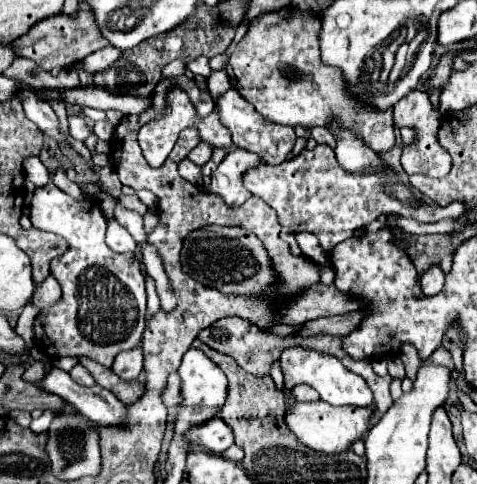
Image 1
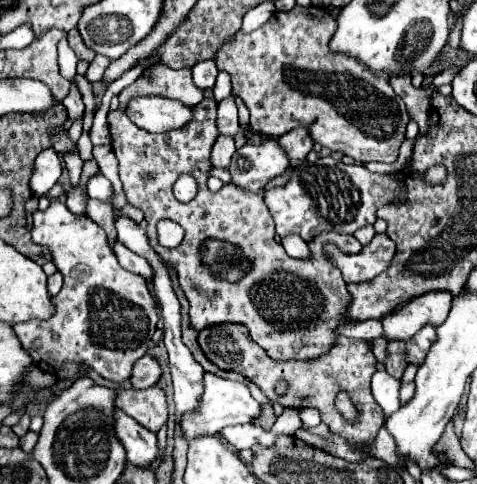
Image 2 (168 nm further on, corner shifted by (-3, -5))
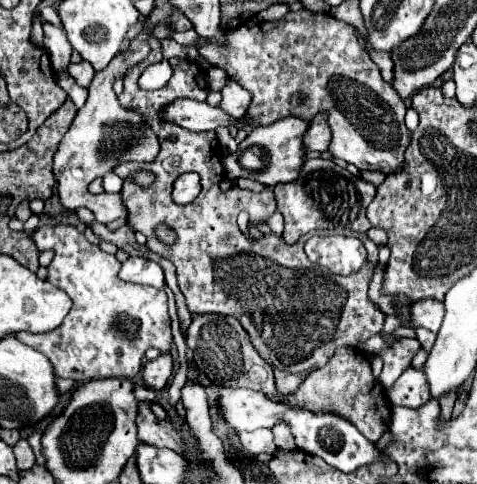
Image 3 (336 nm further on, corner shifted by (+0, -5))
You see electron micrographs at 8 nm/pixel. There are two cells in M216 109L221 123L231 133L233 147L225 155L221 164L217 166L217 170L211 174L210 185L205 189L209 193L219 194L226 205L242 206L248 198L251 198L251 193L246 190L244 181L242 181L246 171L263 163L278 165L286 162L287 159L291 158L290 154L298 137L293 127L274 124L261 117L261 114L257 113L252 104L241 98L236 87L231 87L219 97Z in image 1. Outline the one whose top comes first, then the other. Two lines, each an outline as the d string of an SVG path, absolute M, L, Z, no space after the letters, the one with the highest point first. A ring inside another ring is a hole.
M231 87L225 94L217 100L216 109L219 113L221 123L226 126L232 136L232 145L234 147L249 150L254 154L260 155L262 161L269 165L278 165L290 159L291 151L296 143L297 136L293 127L274 124L268 122L266 118L257 113L255 107L246 99L241 98L236 87Z
M233 146L217 166L217 170L211 174L210 185L205 189L209 193L219 194L226 205L242 206L251 198L251 193L246 190L242 179L246 171L263 163L260 155Z

